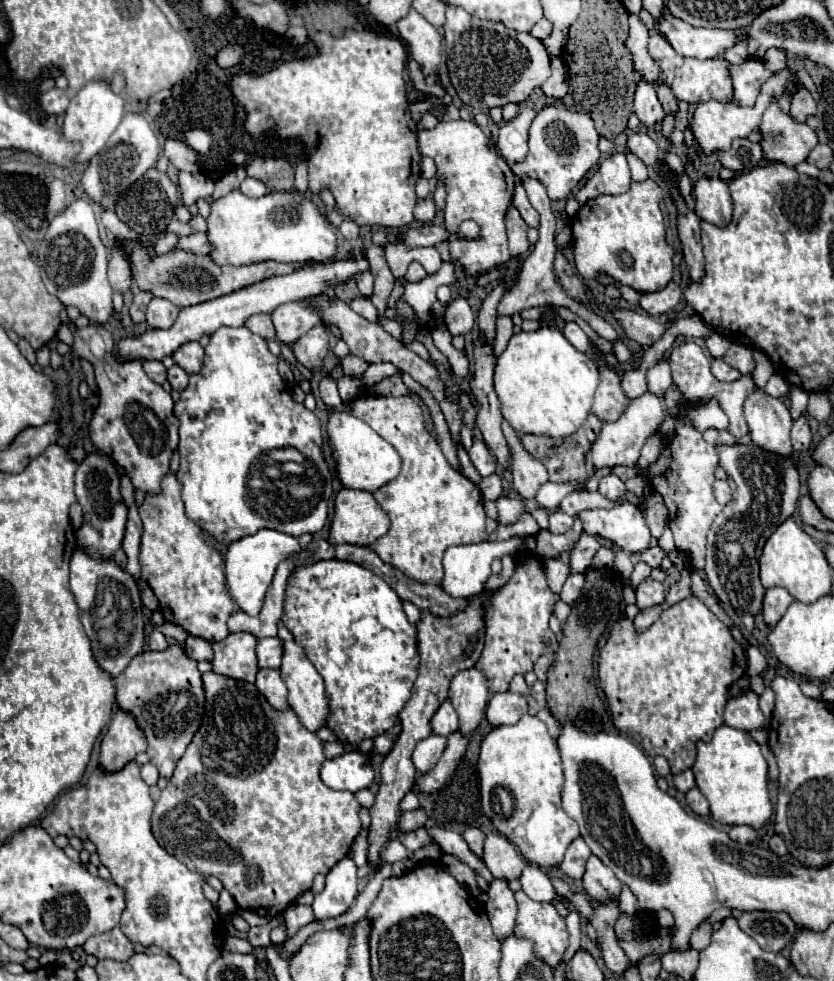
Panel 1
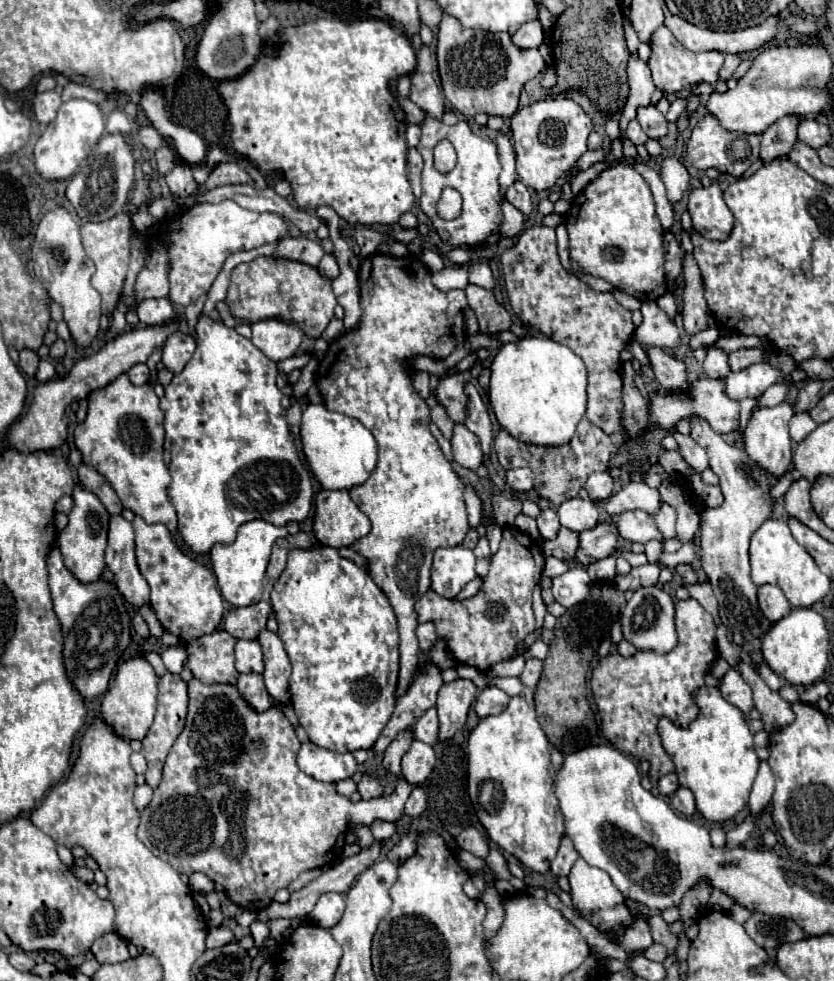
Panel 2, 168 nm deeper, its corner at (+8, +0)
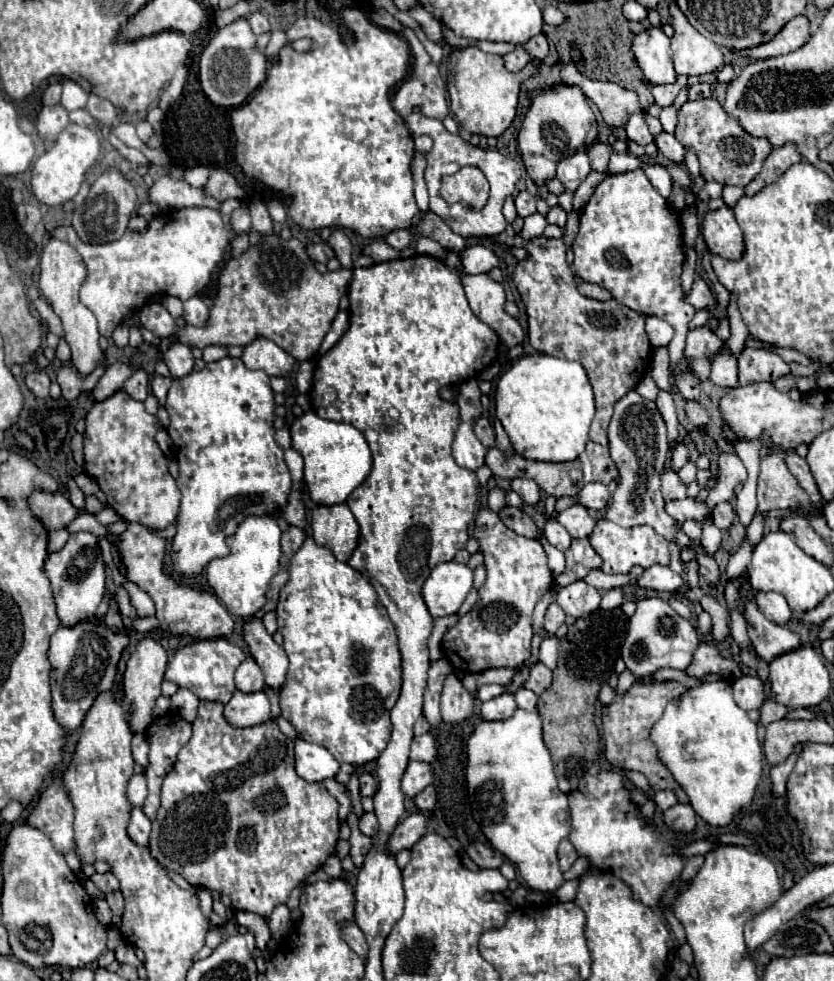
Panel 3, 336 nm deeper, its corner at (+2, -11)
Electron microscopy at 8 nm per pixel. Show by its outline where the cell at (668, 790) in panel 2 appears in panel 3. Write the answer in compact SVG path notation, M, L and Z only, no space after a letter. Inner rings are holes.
M671 789L657 791L657 793L655 793L655 803L657 803L657 807L659 807L661 811L665 811L665 809L669 809L669 807L673 807L673 805L677 803L677 795L675 795Z

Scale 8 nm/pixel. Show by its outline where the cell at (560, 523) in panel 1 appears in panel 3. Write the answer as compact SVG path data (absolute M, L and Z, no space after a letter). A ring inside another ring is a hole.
M549 519L549 521L545 523L543 535L545 535L545 539L547 539L553 547L557 547L559 551L565 551L565 549L571 545L571 535L569 535L567 529L565 529L561 523L557 523L555 519Z

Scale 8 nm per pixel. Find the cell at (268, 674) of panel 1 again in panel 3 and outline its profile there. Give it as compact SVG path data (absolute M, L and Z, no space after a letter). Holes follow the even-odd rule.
M235 691L233 699L225 705L225 717L235 727L255 727L271 717L269 699L265 691L243 693Z

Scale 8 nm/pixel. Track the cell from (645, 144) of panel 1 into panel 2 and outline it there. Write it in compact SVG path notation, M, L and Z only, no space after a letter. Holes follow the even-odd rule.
M631 120L629 122L629 126L627 126L627 138L635 144L635 146L639 146L639 144L645 144L647 142L647 134L641 130L641 126L639 126L639 122L637 120Z

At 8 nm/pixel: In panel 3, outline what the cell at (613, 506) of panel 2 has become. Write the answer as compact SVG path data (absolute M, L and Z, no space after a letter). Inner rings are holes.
M683 499L683 501L667 501L665 503L665 511L677 519L679 523L685 519L695 519L699 523L703 523L703 519L707 517L707 507L705 503L697 503L695 499Z

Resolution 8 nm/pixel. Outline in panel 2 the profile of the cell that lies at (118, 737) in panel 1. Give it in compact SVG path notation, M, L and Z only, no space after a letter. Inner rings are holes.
M133 656L117 668L115 682L103 696L101 704L103 704L101 706L103 720L107 724L111 724L119 736L129 738L129 740L145 738L145 734L153 722L155 708L157 708L157 674L155 674L153 666L145 660L145 656Z

